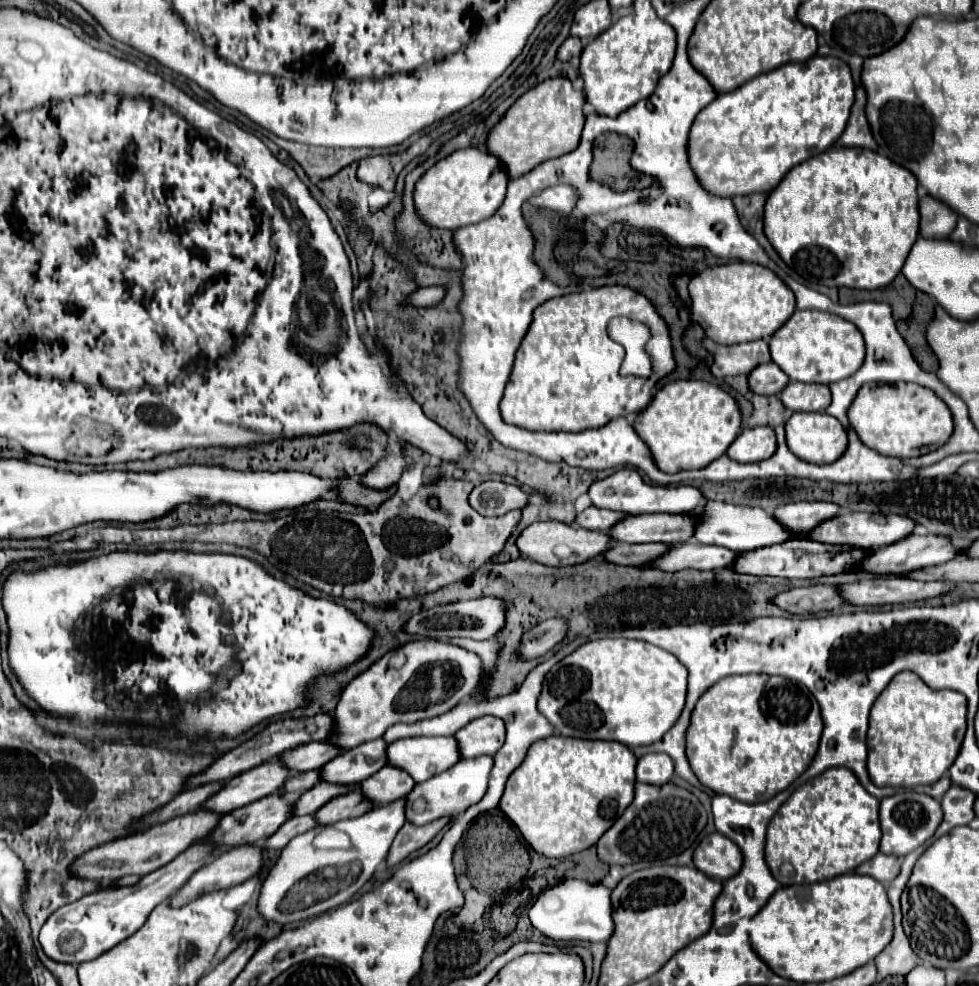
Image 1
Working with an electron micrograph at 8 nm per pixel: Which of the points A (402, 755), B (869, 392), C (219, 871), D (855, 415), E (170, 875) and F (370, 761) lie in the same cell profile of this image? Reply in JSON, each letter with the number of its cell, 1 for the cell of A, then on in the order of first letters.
{"A":1,"B":2,"C":3,"D":2,"E":4,"F":5}

